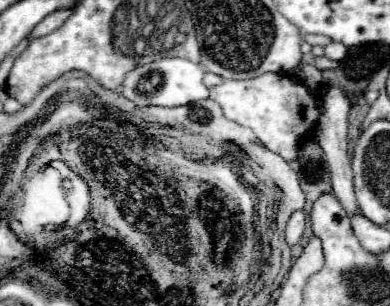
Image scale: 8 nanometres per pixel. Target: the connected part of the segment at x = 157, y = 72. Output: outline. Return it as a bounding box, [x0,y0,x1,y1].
[121,58,209,106]

